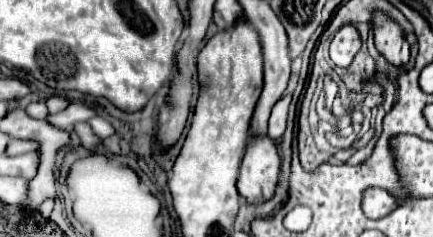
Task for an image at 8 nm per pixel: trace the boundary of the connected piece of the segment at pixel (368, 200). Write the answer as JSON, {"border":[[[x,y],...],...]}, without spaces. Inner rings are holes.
{"border":[[[368,188],[362,196],[362,208],[368,218],[382,218],[400,204],[400,198],[382,188]]]}

